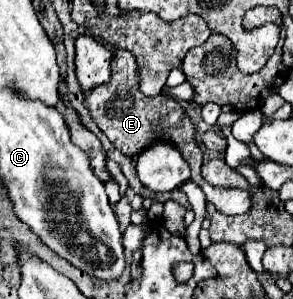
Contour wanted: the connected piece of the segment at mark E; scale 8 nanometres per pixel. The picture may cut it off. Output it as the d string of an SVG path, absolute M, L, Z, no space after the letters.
M115 51L111 71L113 71L111 81L87 93L85 105L89 107L93 121L109 137L113 147L133 157L137 155L137 151L141 151L141 147L147 147L147 143L153 143L157 135L165 135L165 139L173 139L177 147L181 147L181 155L185 155L185 161L191 165L191 179L201 187L207 199L217 207L217 211L225 215L245 213L251 207L247 191L221 189L221 187L209 185L201 175L203 149L195 141L195 123L189 119L189 115L187 115L187 127L179 127L185 119L185 109L181 107L181 103L167 95L157 95L157 97L143 95L139 89L139 67L137 67L135 57L129 51Z

